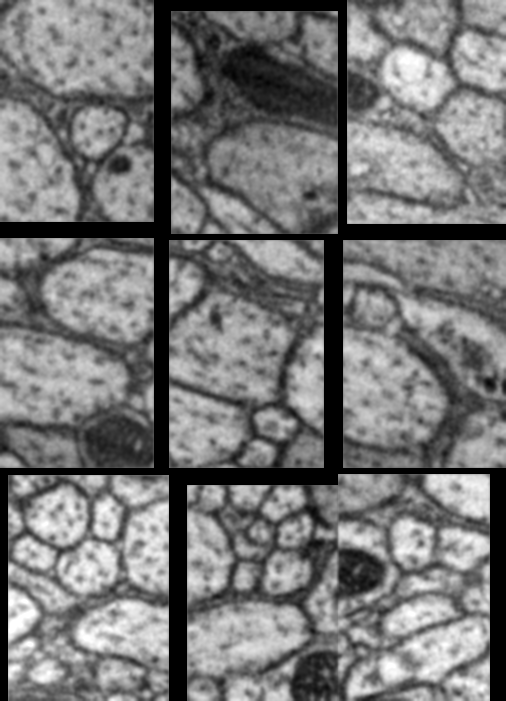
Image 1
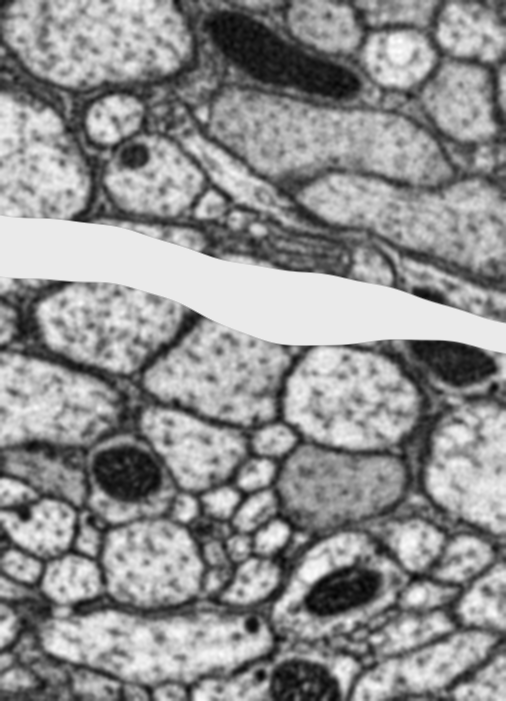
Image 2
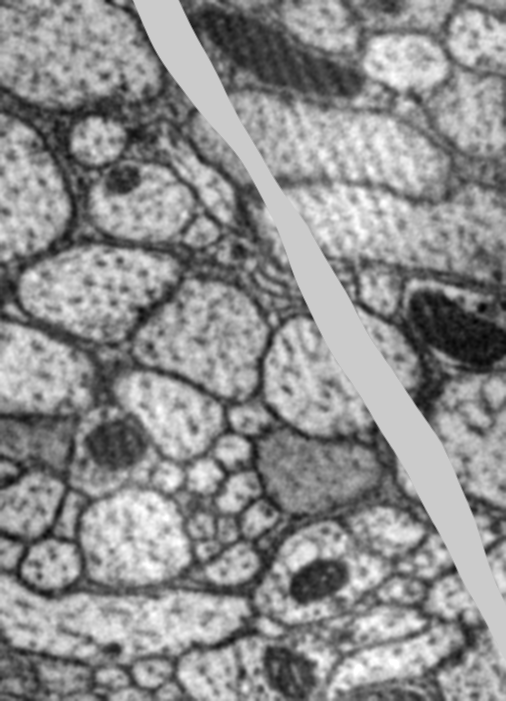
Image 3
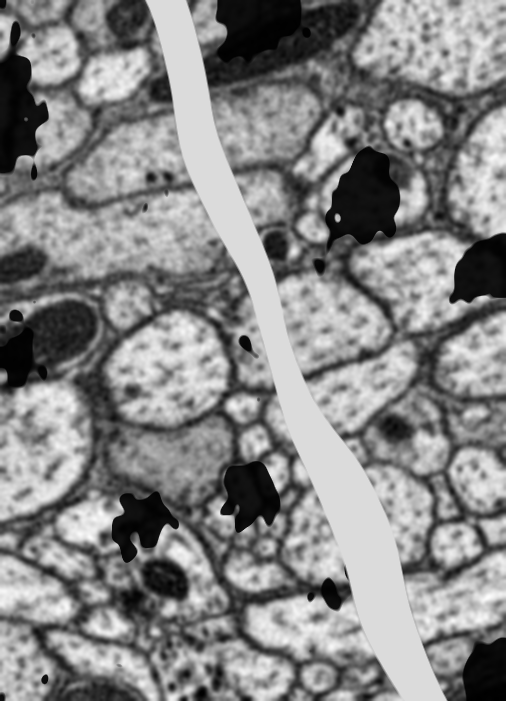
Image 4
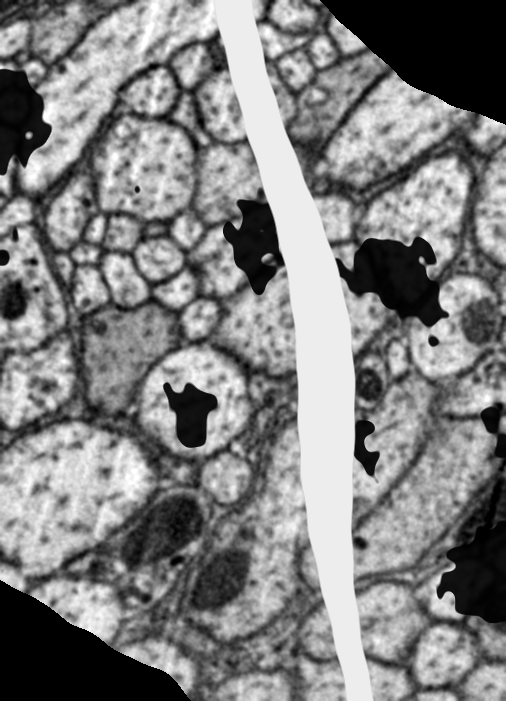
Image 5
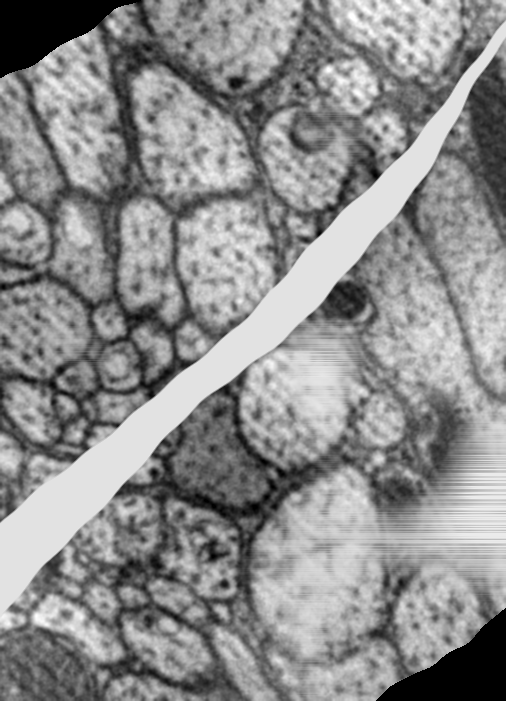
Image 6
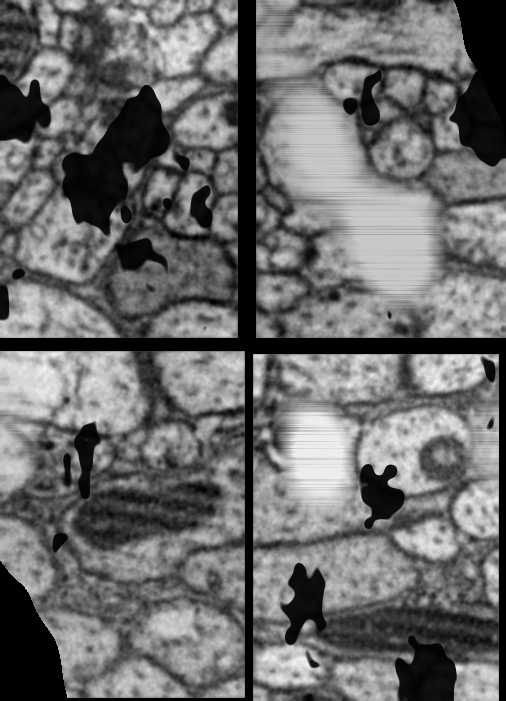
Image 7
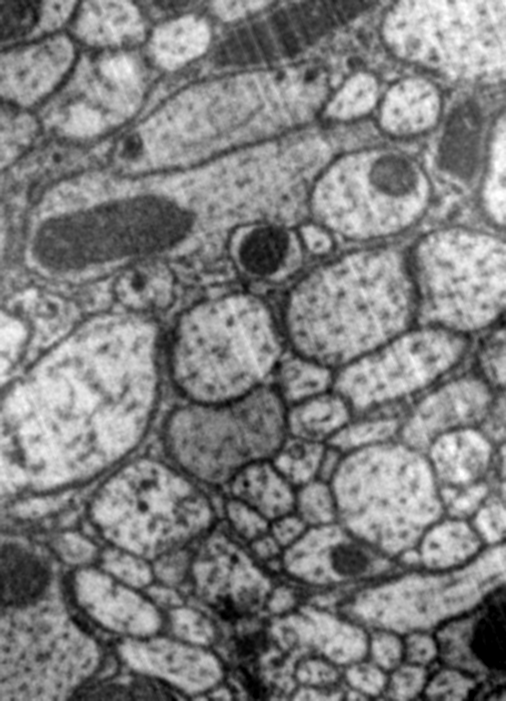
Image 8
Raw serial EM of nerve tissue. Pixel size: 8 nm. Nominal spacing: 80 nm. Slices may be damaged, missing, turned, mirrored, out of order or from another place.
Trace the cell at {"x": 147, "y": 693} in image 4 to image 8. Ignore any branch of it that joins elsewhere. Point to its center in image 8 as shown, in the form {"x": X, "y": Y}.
{"x": 193, "y": 671}

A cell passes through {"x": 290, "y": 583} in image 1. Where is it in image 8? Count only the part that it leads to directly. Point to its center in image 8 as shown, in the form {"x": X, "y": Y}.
{"x": 326, "y": 555}

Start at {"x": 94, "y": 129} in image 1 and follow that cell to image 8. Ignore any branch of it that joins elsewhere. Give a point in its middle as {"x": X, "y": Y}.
{"x": 412, "y": 108}

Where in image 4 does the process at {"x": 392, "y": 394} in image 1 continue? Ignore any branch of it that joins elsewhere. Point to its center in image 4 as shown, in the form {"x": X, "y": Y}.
{"x": 174, "y": 370}

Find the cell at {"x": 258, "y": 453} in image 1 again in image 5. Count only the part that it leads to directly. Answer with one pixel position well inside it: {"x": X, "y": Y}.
{"x": 175, "y": 293}

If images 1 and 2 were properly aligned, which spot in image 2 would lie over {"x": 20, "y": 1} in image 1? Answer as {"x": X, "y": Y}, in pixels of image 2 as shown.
{"x": 37, "y": 0}

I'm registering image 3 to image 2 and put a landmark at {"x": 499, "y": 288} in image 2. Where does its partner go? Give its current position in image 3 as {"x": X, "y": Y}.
{"x": 505, "y": 299}

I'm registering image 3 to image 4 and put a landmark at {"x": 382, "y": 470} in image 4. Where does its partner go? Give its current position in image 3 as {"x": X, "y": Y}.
{"x": 129, "y": 487}

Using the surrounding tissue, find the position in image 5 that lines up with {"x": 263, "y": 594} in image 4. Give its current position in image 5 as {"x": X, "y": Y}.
{"x": 51, "y": 204}

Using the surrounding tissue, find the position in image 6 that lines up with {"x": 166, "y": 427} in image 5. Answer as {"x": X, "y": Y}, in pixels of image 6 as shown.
{"x": 306, "y": 460}

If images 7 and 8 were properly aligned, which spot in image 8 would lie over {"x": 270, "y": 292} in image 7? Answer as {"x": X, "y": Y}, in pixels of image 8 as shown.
{"x": 284, "y": 387}

